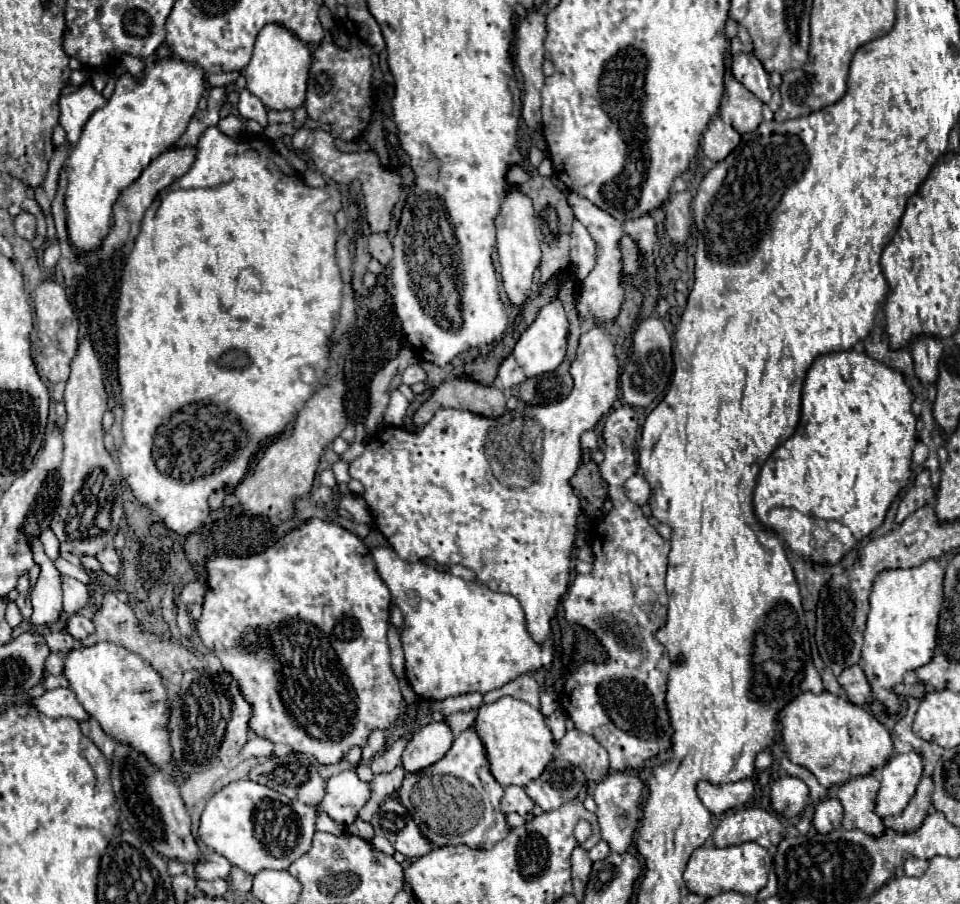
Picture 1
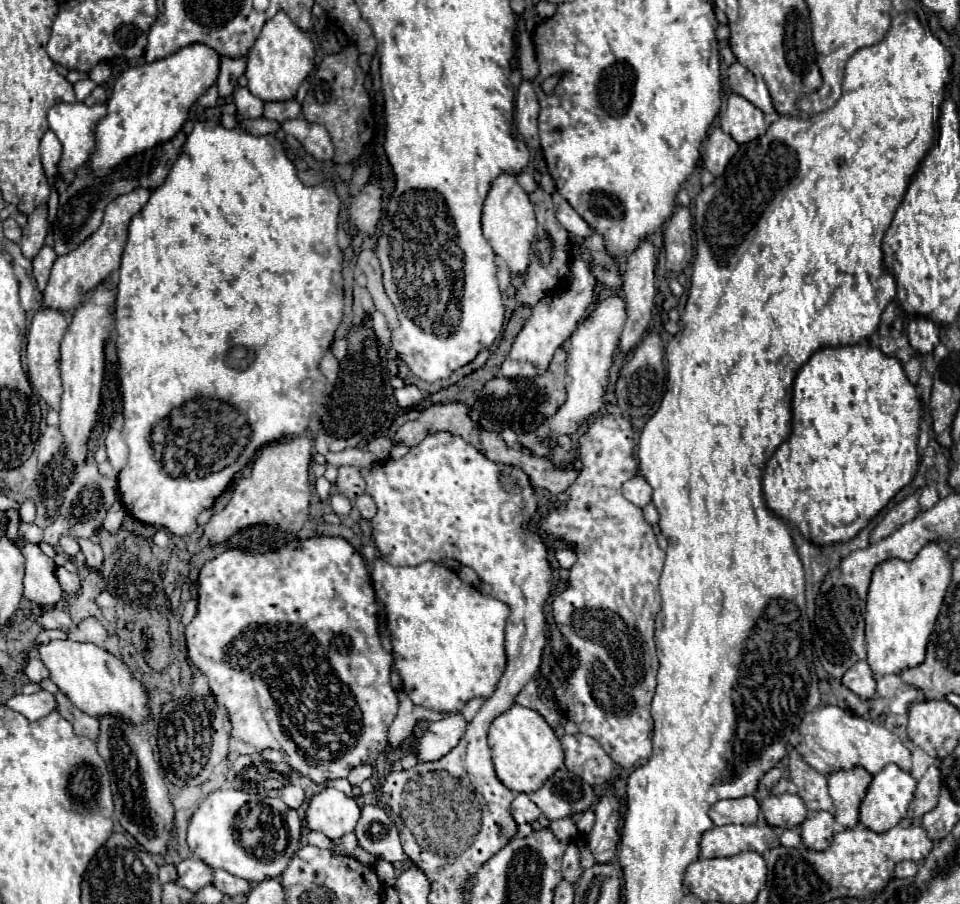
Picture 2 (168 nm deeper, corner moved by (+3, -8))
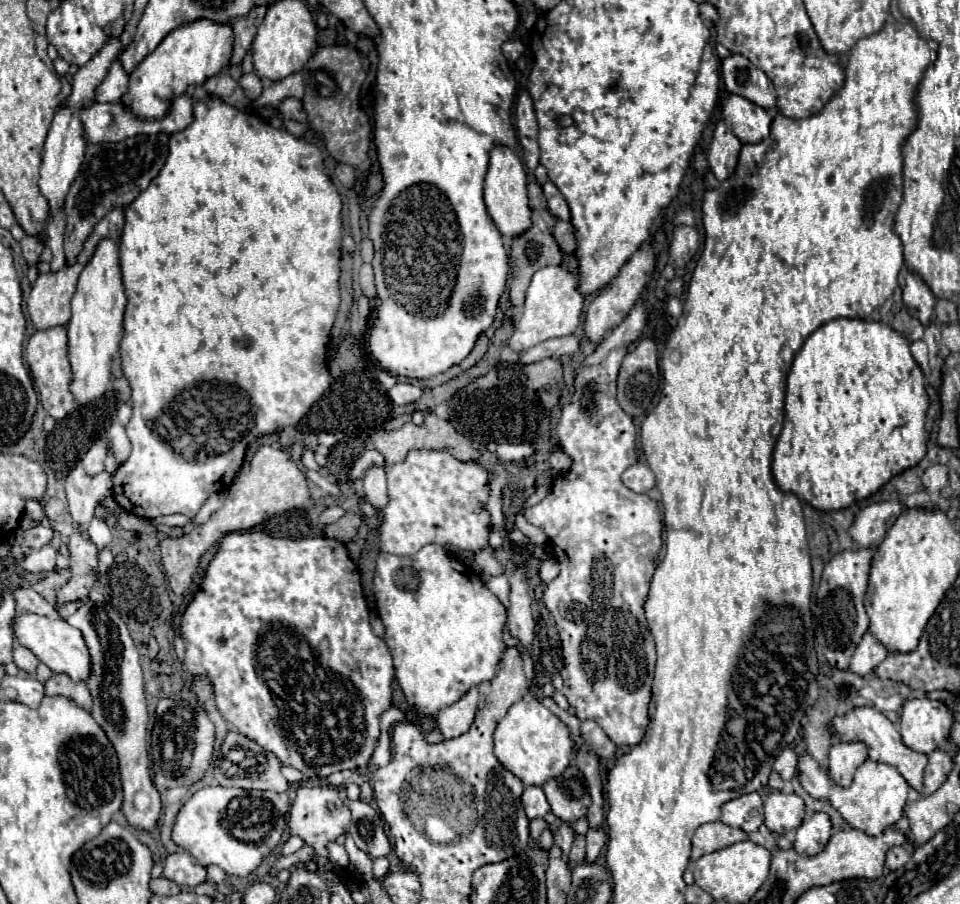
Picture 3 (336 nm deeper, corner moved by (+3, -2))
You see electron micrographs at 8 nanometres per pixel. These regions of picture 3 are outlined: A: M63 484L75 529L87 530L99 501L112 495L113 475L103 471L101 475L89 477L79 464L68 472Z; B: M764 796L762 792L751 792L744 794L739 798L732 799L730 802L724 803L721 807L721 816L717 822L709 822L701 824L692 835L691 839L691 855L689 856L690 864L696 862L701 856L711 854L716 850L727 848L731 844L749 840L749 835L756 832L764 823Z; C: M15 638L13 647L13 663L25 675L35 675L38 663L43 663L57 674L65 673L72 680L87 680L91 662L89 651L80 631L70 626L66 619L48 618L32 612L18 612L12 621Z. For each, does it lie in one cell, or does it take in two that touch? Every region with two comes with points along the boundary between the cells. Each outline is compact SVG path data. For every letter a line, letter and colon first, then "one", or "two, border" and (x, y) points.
A: one
B: two, border (719, 821), (721, 820), (733, 827), (739, 827), (749, 834)
C: two, border (16, 642), (27, 647), (39, 662)

